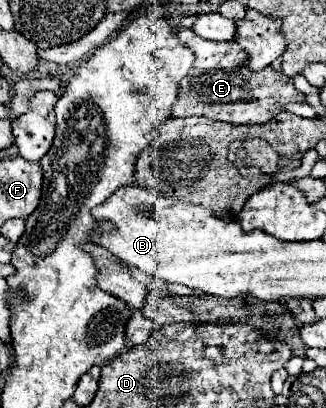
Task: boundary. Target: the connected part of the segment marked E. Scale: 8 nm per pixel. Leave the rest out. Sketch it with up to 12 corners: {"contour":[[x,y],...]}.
{"contour":[[177,33],[195,53],[171,117],[267,123],[303,103],[237,43]]}

